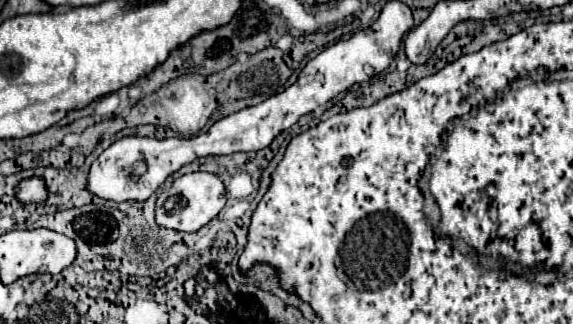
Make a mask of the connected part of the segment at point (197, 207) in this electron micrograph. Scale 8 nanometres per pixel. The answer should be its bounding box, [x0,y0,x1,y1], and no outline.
[156,172,226,232]

